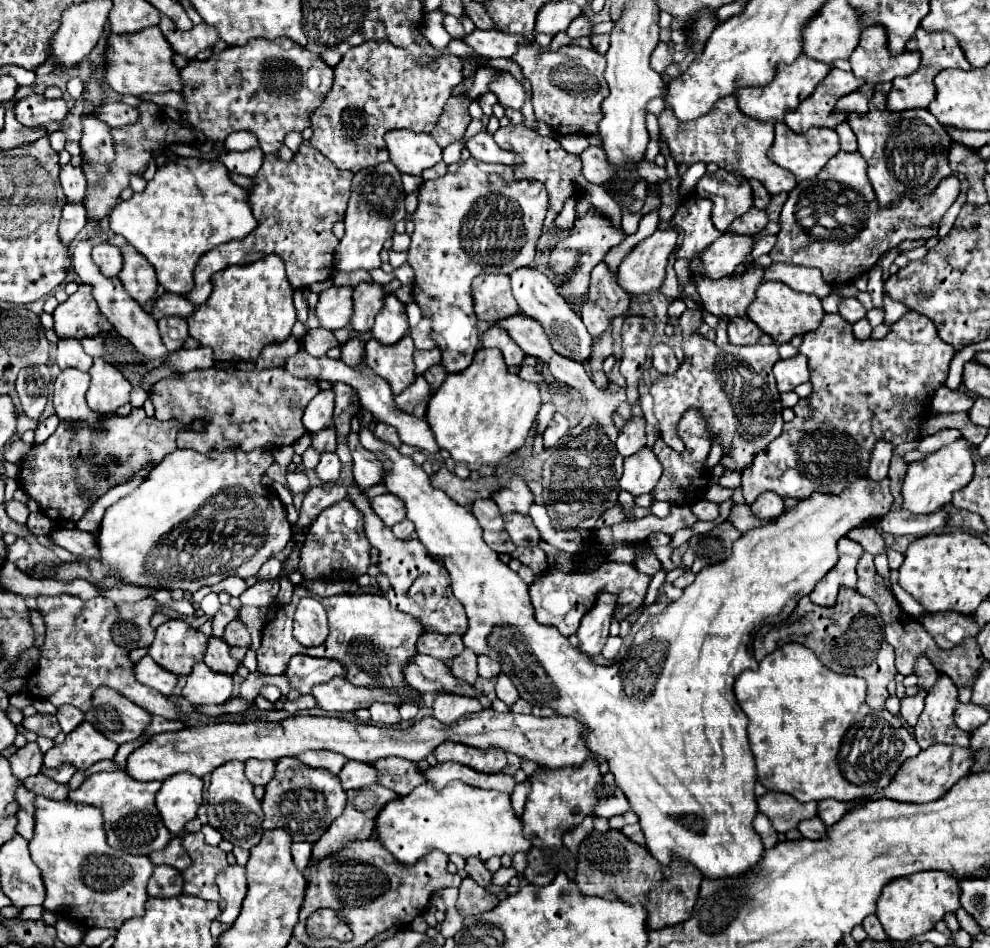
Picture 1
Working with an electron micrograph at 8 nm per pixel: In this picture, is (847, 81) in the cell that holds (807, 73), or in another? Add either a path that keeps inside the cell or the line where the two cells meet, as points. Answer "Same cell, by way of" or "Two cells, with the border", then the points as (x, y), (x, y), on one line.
Two cells, with the border (784, 121), (786, 112), (789, 109), (796, 109), (800, 102), (808, 98), (816, 89), (816, 86), (828, 76), (833, 67)

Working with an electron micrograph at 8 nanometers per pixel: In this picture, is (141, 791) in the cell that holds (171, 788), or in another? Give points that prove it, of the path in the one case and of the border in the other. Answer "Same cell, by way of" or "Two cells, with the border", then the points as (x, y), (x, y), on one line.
Two cells, with the border (162, 781), (161, 788), (155, 797), (155, 803), (162, 815), (164, 824), (167, 825), (168, 830), (173, 835)

